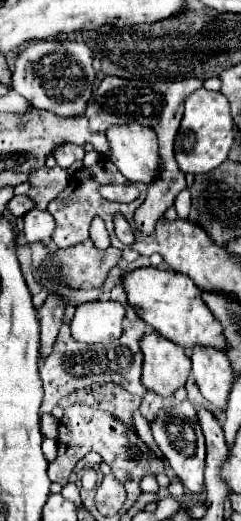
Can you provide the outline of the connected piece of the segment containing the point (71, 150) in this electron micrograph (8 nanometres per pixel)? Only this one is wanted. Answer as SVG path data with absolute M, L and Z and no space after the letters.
M63 145L63 147L55 149L53 155L55 155L59 167L65 167L65 169L67 169L67 167L71 167L75 161L83 161L85 151L83 151L83 147L77 147L77 145Z

